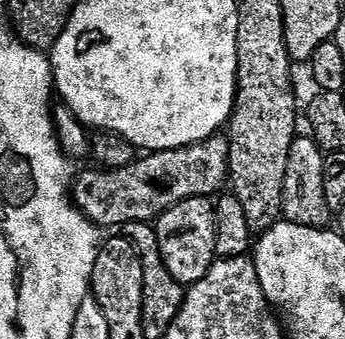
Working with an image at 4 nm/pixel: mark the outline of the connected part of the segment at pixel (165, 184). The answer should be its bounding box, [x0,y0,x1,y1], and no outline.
[70,136,230,231]

